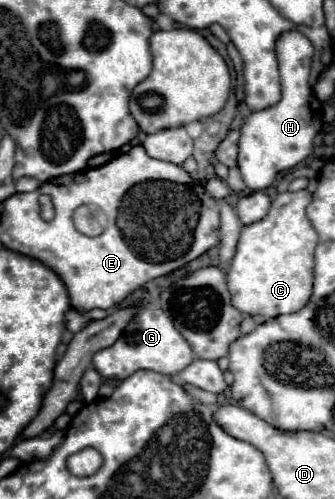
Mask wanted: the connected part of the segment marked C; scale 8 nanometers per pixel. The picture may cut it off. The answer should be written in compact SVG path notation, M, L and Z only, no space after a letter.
M307 189L279 193L277 199L271 203L271 209L265 219L253 225L245 225L241 229L241 237L231 267L227 269L227 285L233 297L233 305L241 309L241 313L263 315L271 319L283 313L295 313L297 309L303 309L307 305L313 293L313 251L317 247L317 231L313 229L311 221L305 215L309 203L311 203L311 193Z

